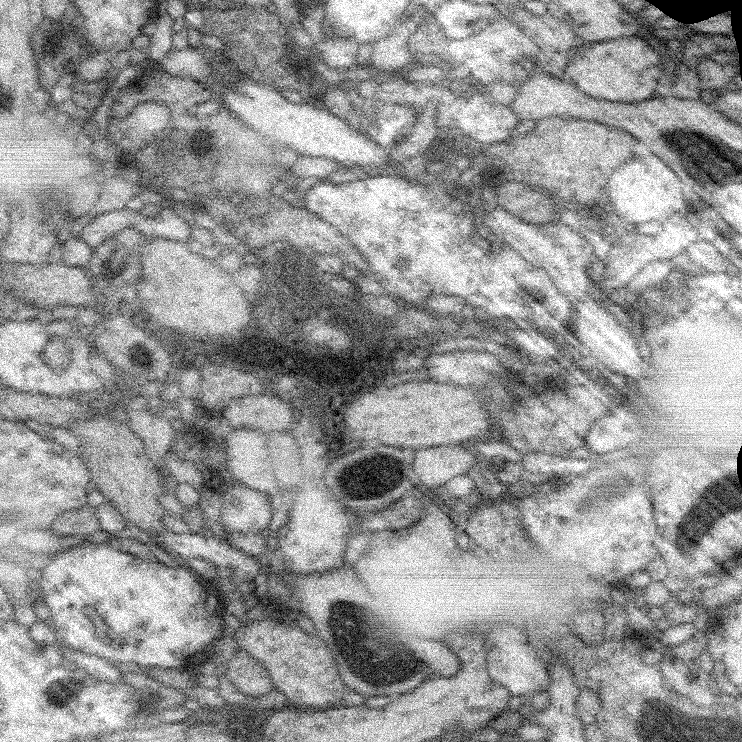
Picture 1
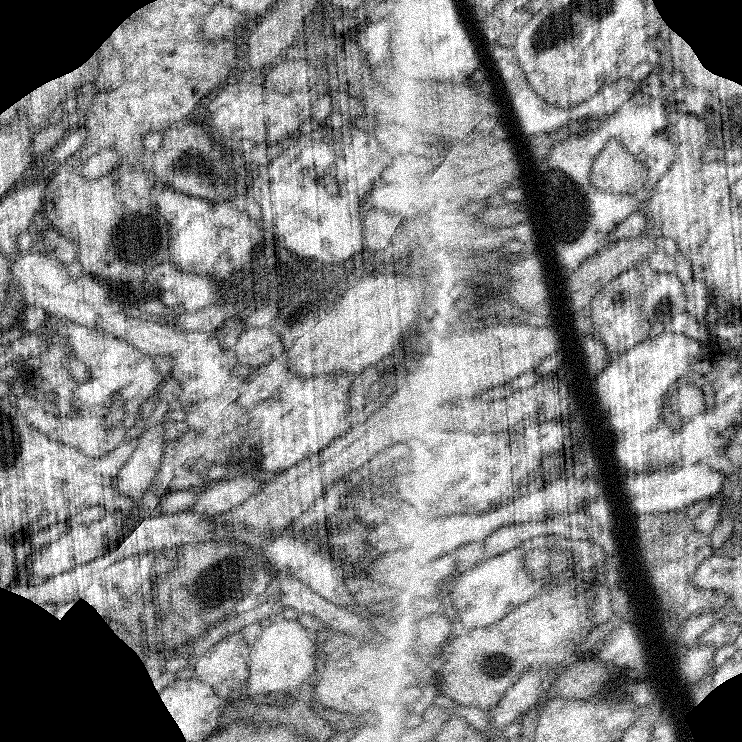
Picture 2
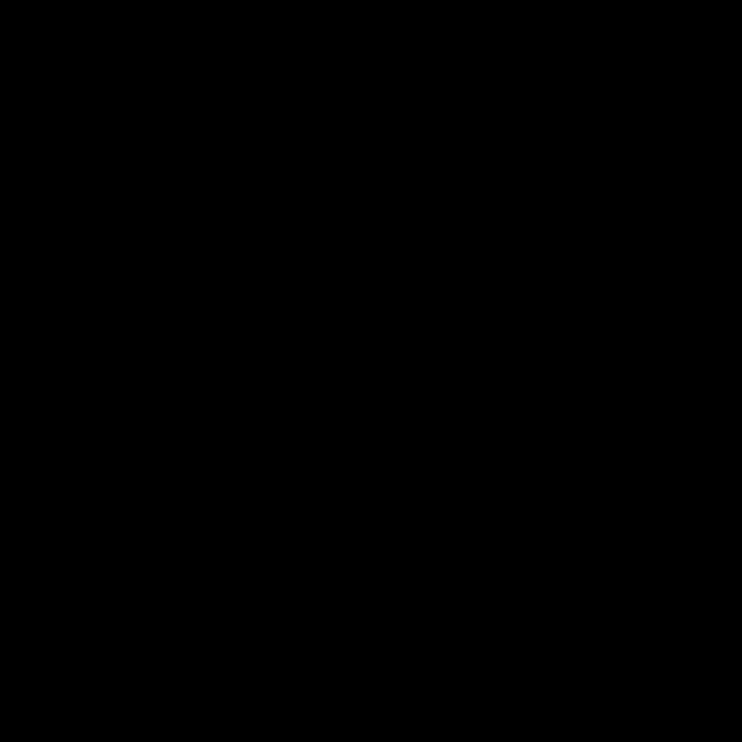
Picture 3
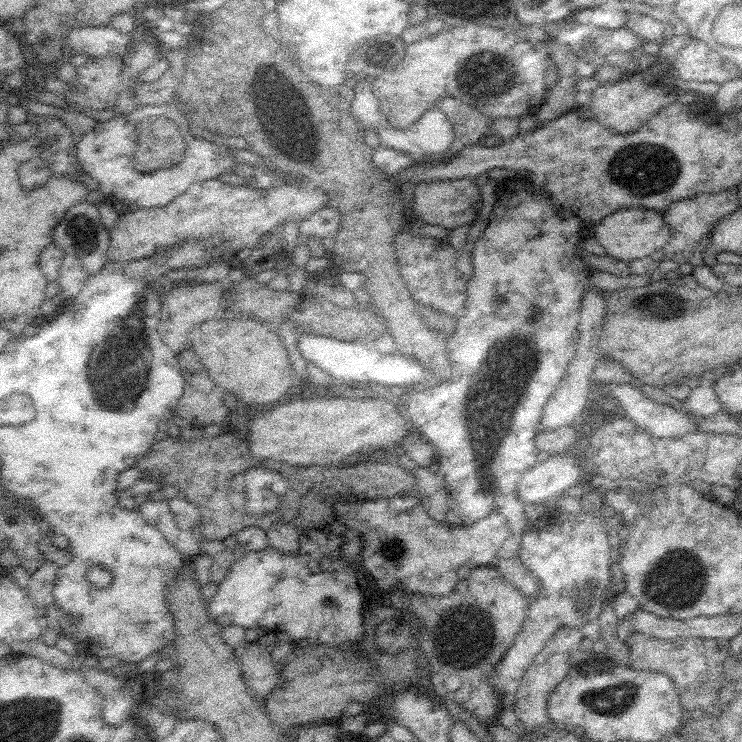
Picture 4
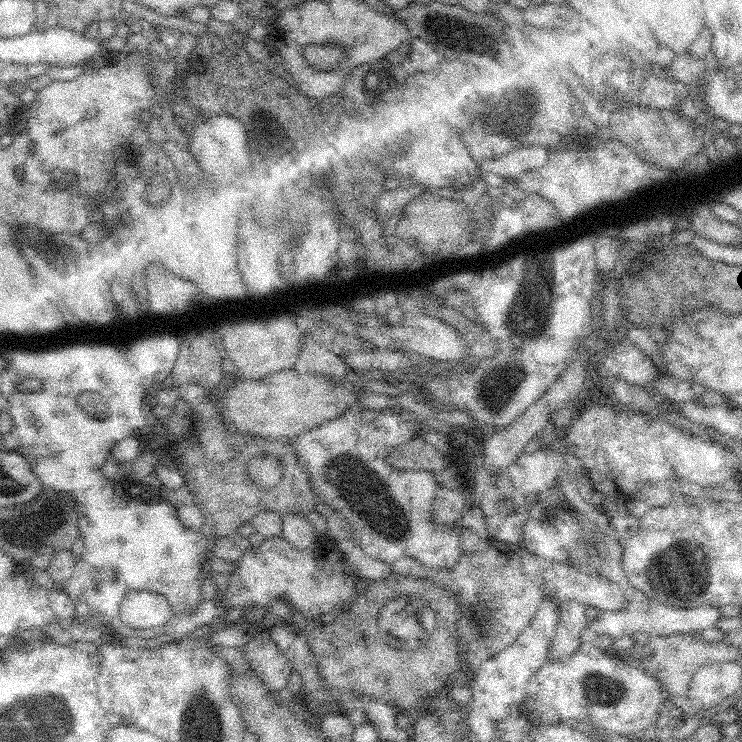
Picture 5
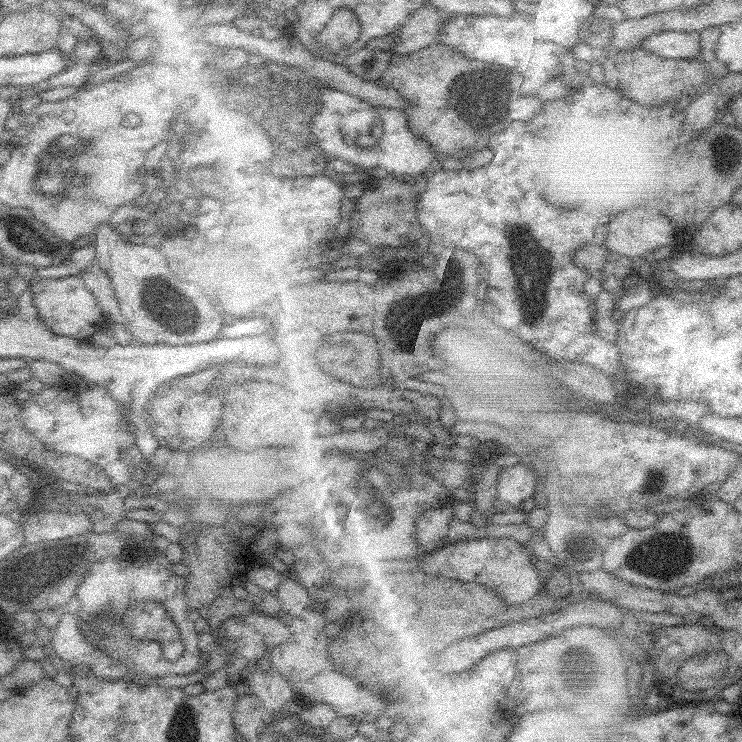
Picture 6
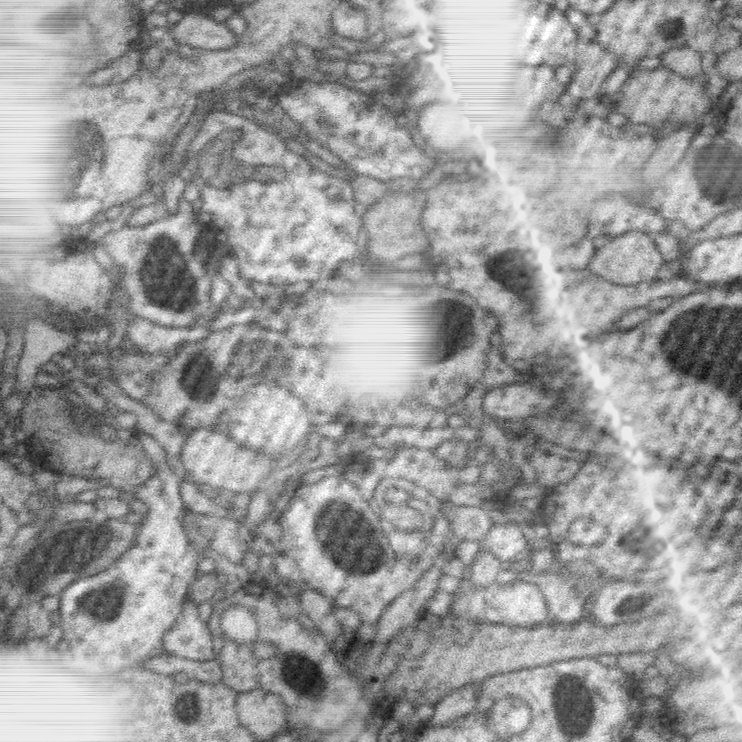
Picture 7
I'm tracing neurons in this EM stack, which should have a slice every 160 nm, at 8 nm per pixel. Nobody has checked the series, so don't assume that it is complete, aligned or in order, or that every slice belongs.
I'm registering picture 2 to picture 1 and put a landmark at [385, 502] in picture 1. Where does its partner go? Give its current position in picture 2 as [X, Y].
[280, 296]

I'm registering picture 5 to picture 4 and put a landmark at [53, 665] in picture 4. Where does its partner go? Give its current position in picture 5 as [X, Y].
[63, 650]

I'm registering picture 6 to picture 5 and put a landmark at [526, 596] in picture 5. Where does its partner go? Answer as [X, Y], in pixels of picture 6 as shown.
[518, 582]

